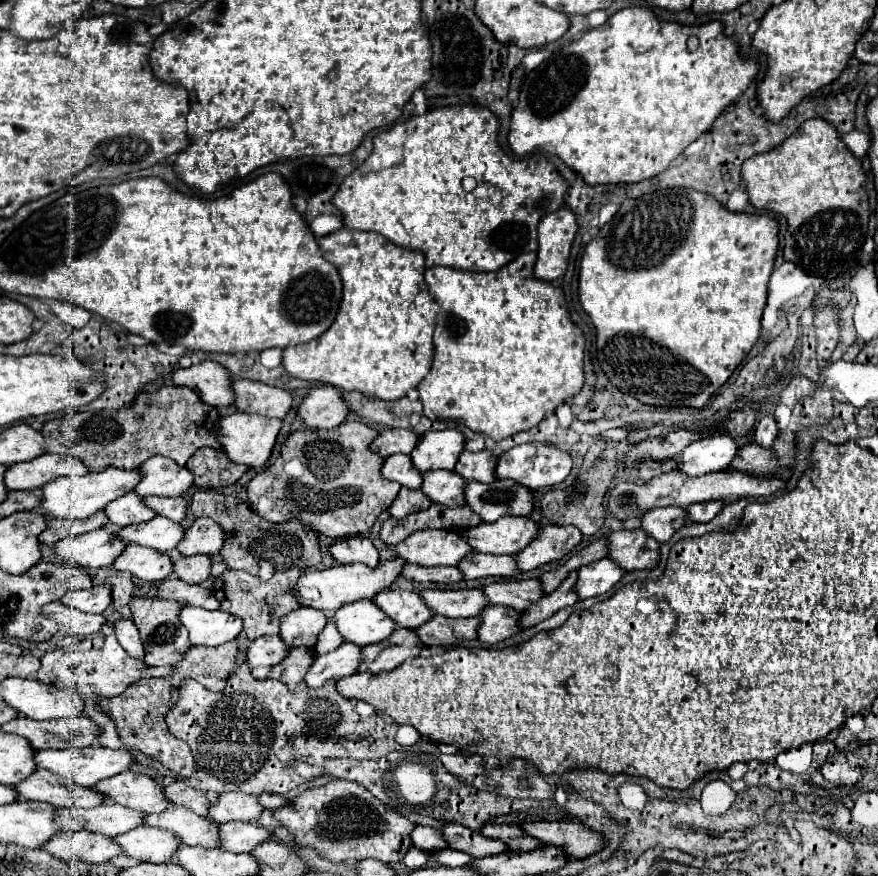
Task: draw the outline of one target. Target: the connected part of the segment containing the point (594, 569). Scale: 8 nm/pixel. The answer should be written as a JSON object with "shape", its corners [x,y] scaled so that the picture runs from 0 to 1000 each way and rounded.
{"shape":[[[692,636],[663,647],[658,654],[661,659],[656,666],[656,675],[661,684],[679,682],[695,675],[713,656],[713,652]]]}

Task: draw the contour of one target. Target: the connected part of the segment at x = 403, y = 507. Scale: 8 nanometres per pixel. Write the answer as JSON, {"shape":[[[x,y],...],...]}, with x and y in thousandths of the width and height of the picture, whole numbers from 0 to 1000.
{"shape":[[[458,556],[451,572],[446,574],[446,579],[442,581],[446,586],[449,592],[458,592],[458,590],[465,590],[467,586],[476,586],[476,583],[483,583],[492,576],[492,572],[478,561],[478,558],[462,558]]]}

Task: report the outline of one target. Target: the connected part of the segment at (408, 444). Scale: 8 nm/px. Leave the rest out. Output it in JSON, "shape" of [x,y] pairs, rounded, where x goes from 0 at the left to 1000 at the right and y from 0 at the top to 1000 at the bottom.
{"shape":[[[437,490],[433,497],[424,503],[421,513],[435,519],[437,524],[451,517],[467,517],[469,510],[478,503],[478,497],[465,490]]]}

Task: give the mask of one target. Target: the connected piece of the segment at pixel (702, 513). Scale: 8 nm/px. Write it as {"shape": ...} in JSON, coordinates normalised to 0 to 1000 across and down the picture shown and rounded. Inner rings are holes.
{"shape":[[[811,572],[811,574],[793,574],[788,579],[784,579],[784,592],[790,597],[806,597],[809,592],[813,592],[822,579],[827,576],[827,572]]]}

